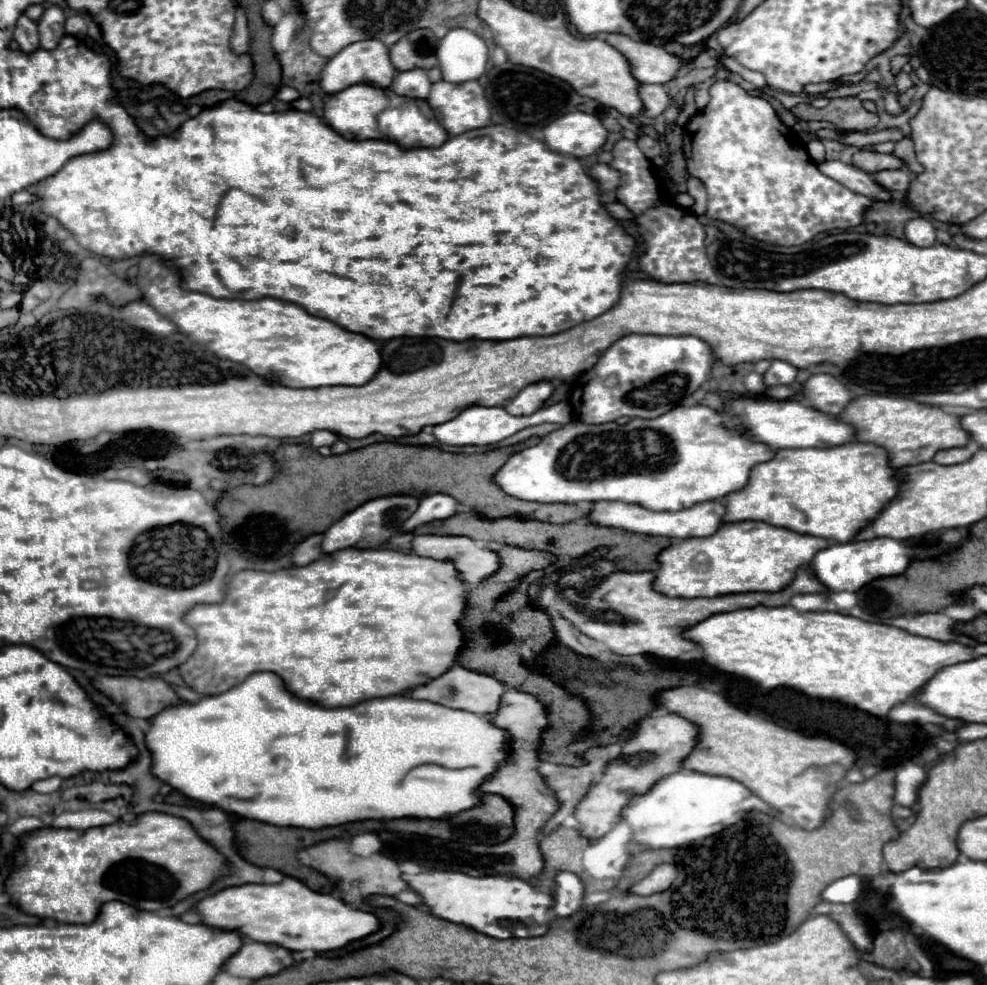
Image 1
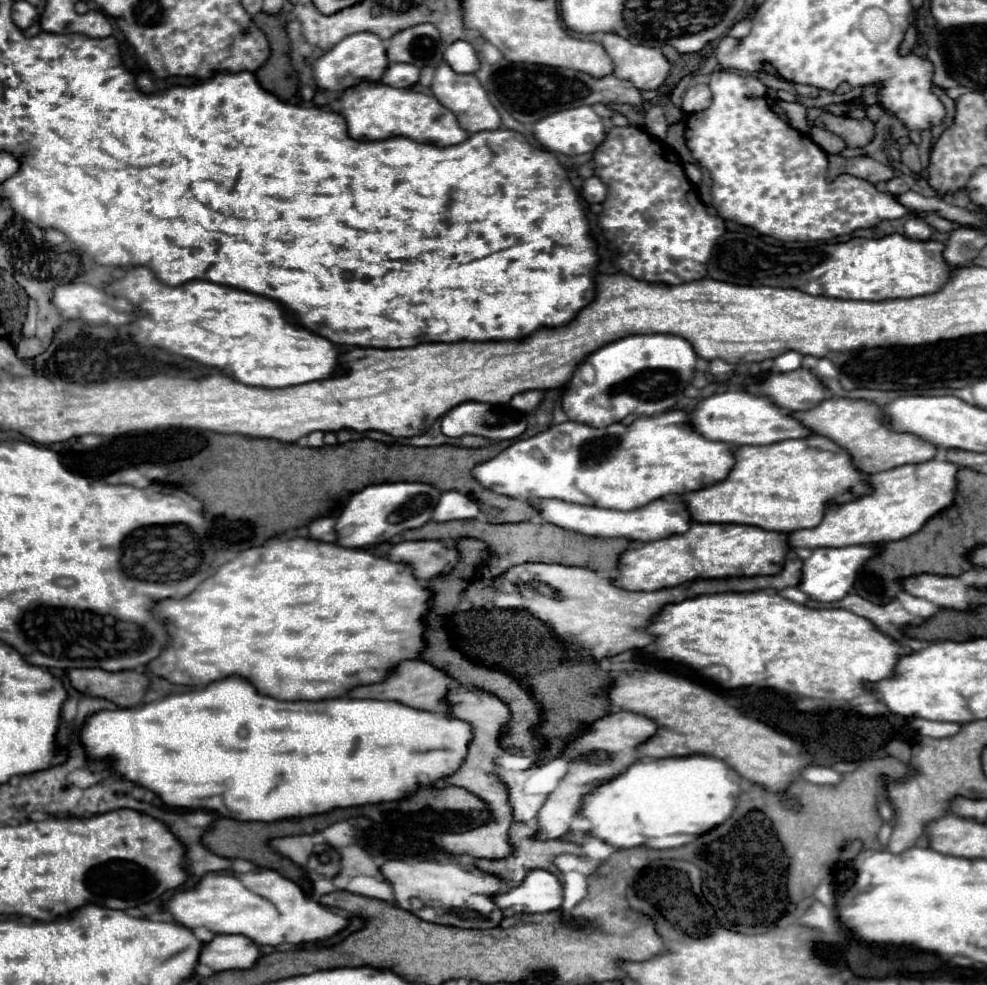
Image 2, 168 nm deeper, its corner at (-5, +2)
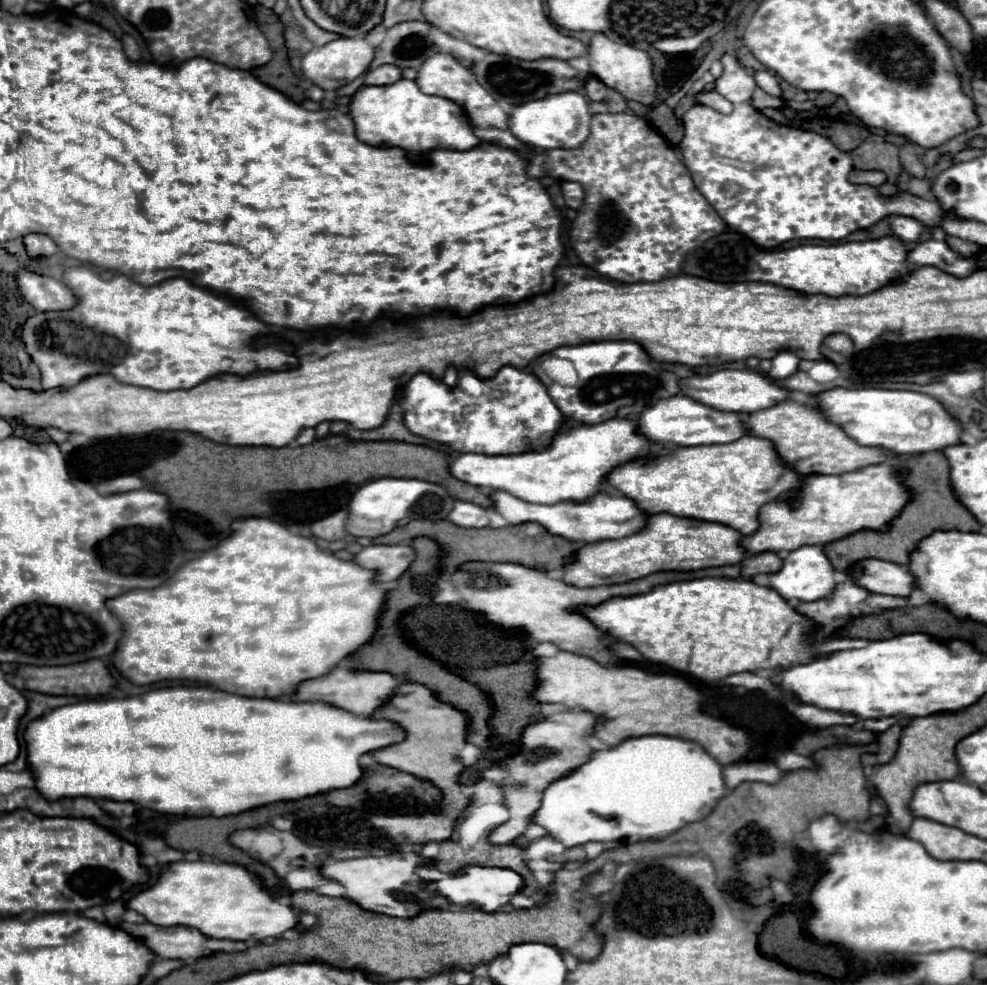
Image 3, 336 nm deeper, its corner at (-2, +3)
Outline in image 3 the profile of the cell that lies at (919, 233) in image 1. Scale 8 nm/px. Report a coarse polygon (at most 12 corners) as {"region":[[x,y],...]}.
{"region":[[892,216],[892,234],[916,242],[924,226],[910,216]]}

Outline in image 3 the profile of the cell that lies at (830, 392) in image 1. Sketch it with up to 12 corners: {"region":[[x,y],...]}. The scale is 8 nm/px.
{"region":[[752,370],[680,380],[680,392],[720,412],[750,414],[786,398]]}

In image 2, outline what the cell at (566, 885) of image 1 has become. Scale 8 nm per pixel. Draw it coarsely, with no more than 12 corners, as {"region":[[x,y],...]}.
{"region":[[541,869],[497,895],[507,917],[559,909],[563,885]]}

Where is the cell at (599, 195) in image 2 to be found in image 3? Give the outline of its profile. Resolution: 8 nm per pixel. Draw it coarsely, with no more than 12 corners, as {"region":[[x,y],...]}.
{"region":[[562,182],[566,206],[578,208],[584,198],[582,186]]}

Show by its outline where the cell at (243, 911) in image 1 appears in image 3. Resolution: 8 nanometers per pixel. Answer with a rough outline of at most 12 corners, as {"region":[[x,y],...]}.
{"region":[[170,862],[126,902],[156,926],[266,940],[298,924],[244,866]]}

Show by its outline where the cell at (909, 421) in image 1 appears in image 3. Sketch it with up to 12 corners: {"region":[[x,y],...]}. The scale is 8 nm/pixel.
{"region":[[806,404],[746,416],[800,474],[844,474],[896,458],[858,446]]}

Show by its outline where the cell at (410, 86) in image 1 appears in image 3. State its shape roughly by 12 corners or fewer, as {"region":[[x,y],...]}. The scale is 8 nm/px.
{"region":[[380,66],[366,74],[366,86],[398,82],[398,66]]}

